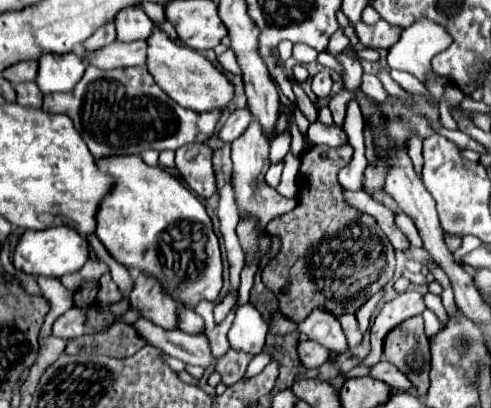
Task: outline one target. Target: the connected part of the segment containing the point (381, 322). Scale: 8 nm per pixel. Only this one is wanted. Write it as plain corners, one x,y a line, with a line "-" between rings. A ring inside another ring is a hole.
406,290
402,294
398,294
394,300
386,302
384,308
380,310
380,314
376,316
372,328
370,328
370,340
372,340
372,350
368,354
368,358
363,360
361,364
376,364
382,358
382,342
384,336
398,326
400,322
404,322
406,318
412,318
416,314
422,314
426,310
424,304
424,296
416,290

